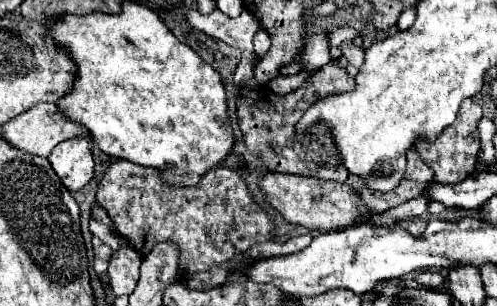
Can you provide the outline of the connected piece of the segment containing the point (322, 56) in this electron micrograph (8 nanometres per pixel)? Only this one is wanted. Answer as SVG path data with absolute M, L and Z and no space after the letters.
M326 33L310 35L306 45L300 51L300 59L298 59L298 63L302 67L300 71L310 73L310 71L316 71L322 65L326 65L326 61L330 61L328 49L330 49L330 39Z

